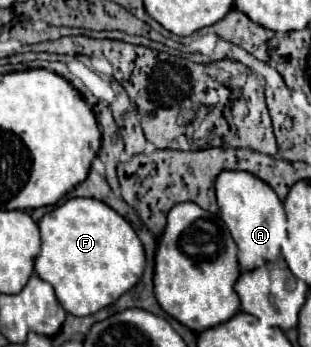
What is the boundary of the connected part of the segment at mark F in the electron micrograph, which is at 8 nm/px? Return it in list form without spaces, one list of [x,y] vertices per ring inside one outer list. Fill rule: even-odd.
[[[74,197],[38,223],[42,251],[36,257],[34,271],[54,287],[54,293],[66,313],[76,317],[92,315],[120,295],[130,291],[144,273],[144,247],[130,223],[96,199]]]

